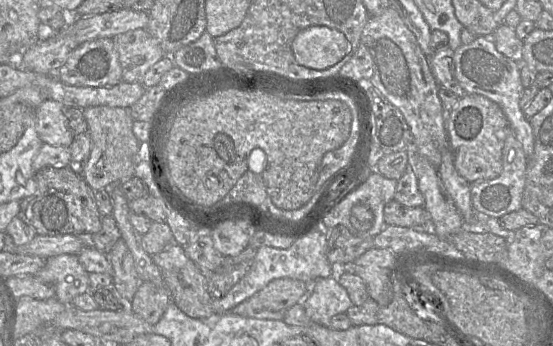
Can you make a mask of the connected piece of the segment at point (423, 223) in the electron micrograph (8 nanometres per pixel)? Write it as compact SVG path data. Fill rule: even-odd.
M395 199L384 206L386 225L394 225L433 232L430 215L424 207L406 207Z

